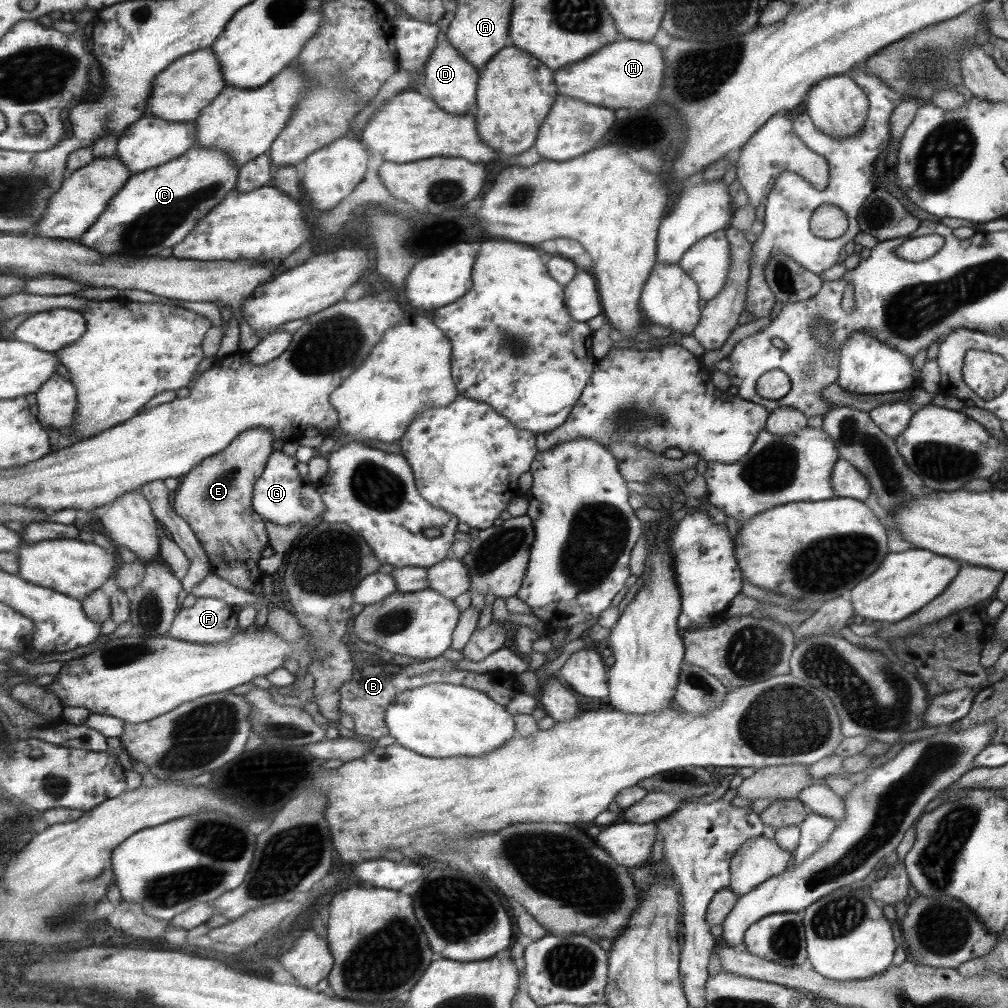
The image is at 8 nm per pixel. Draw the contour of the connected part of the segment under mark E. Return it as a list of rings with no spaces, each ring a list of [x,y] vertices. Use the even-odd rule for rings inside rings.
[[[257,427],[243,431],[225,450],[203,459],[197,467],[181,477],[173,494],[175,514],[190,526],[207,555],[210,572],[221,580],[228,581],[231,586],[247,592],[250,592],[253,584],[261,578],[262,569],[258,562],[262,558],[263,549],[270,544],[266,523],[253,509],[253,490],[254,484],[264,472],[266,460],[273,452],[273,440],[273,433],[266,428]]]

